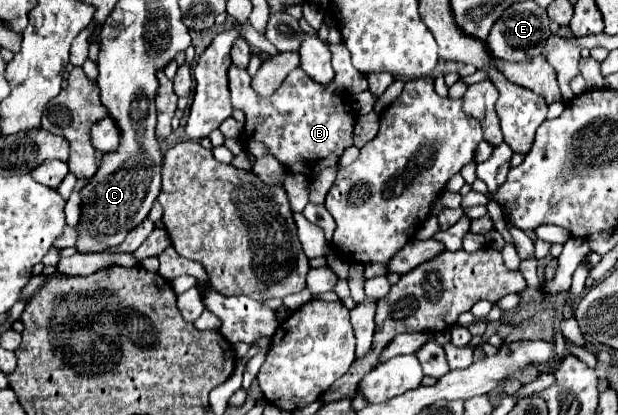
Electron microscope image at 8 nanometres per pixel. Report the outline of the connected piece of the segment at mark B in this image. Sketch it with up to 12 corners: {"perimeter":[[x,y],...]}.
{"perimeter":[[231,65],[241,143],[313,181],[353,145],[351,95],[299,67],[267,99]]}

